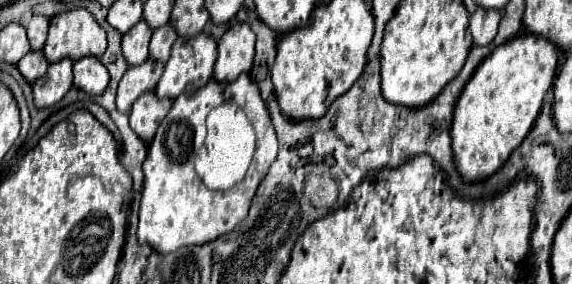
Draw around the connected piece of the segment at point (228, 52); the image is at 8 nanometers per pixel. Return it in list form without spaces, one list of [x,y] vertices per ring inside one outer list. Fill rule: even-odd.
[[[232,25],[218,41],[218,59],[214,65],[214,79],[220,83],[234,81],[240,73],[252,69],[254,61],[254,41],[250,25]]]

